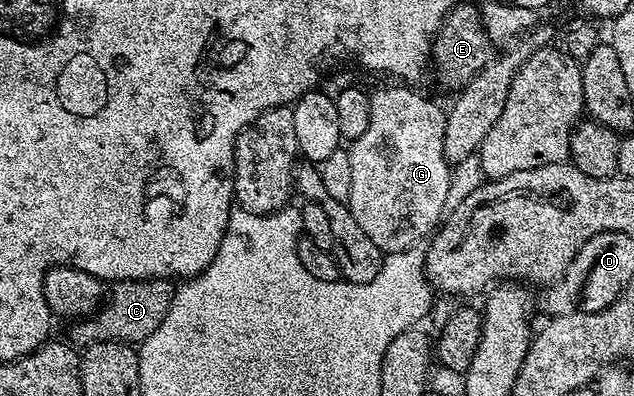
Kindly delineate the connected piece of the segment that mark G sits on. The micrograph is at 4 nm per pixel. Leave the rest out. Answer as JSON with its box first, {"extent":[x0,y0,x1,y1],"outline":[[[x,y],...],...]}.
{"extent":[345,84,452,255],"outline":[[[393,84],[395,85],[383,85],[380,89],[370,90],[369,127],[365,127],[365,135],[361,135],[361,139],[350,142],[349,145],[353,163],[353,187],[345,202],[353,219],[357,219],[357,227],[361,227],[361,231],[365,231],[365,235],[369,235],[373,243],[377,243],[380,253],[384,255],[416,248],[438,230],[449,205],[447,195],[452,170],[445,159],[443,140],[447,114],[444,106],[414,93],[411,90],[414,88],[406,84]]]}

